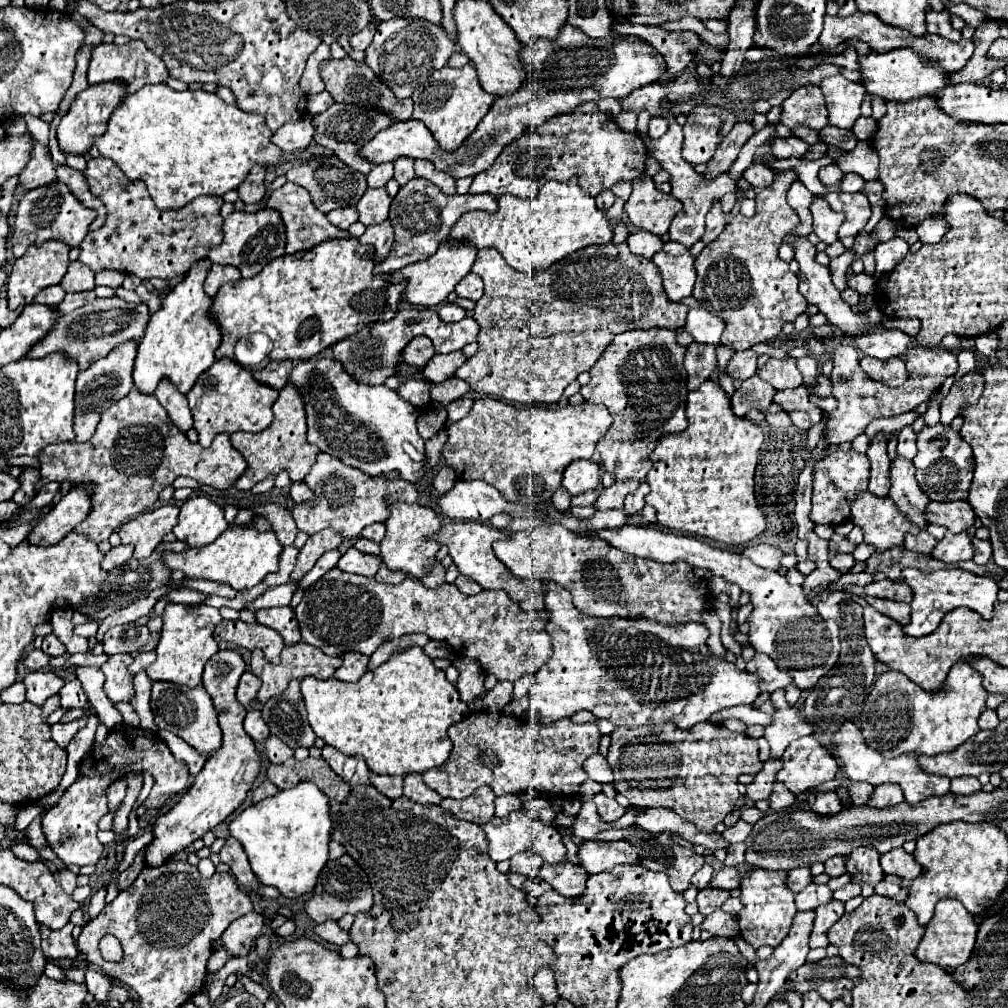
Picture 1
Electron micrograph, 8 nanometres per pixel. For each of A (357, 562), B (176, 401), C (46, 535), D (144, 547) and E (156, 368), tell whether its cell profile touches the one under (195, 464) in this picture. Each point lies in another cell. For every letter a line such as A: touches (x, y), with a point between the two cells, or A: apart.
A: apart
B: touches (167, 414)
C: touches (90, 503)
D: touches (131, 519)
E: touches (141, 392)

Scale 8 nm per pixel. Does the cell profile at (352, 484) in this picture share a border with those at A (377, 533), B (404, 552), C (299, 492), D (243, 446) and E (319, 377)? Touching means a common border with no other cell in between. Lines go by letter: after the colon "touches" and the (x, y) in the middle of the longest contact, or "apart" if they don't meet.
A: touches (370, 525)
B: touches (395, 502)
C: touches (311, 491)
D: touches (311, 466)
E: touches (350, 465)

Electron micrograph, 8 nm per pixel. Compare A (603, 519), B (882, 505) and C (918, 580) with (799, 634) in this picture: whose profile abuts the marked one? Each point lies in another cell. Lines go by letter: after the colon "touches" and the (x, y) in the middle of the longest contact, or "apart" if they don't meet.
A: touches (609, 528)
B: apart
C: apart

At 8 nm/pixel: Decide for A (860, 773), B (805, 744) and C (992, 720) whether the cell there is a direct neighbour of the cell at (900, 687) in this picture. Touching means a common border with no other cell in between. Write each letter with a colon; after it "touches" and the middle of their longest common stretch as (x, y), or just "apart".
A: touches (876, 749)
B: apart
C: touches (979, 718)

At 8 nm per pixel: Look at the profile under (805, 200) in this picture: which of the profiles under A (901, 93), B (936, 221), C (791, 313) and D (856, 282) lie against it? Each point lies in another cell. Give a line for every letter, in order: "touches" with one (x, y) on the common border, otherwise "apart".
A: apart
B: apart
C: touches (789, 205)
D: apart

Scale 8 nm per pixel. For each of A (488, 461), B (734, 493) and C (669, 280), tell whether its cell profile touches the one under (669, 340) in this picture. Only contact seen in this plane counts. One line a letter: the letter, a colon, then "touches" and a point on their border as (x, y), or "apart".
A: touches (609, 413)
B: touches (685, 415)
C: apart

